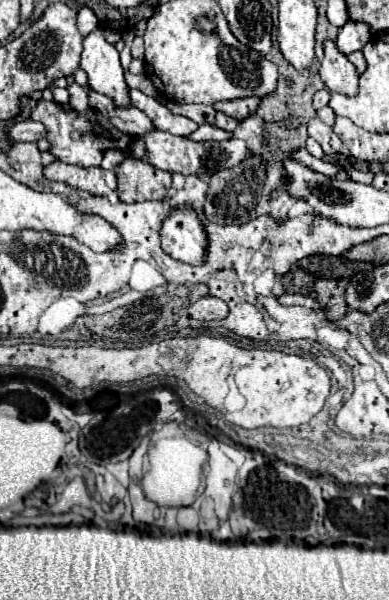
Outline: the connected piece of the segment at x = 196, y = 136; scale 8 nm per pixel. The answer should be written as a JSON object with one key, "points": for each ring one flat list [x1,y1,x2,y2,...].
{"points":[[200,124,198,130,194,130,190,134,190,138,196,140,196,142,202,142,202,140,216,140,216,142,220,142,220,140,232,138,232,134,222,130,222,128,218,128,218,126,214,126,214,124]]}

